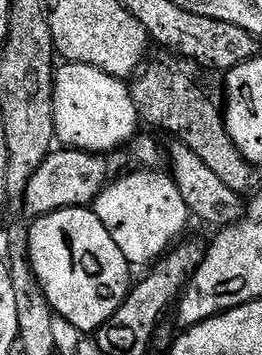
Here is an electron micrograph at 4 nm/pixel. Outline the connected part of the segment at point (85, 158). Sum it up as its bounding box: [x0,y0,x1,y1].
[22,149,113,220]

